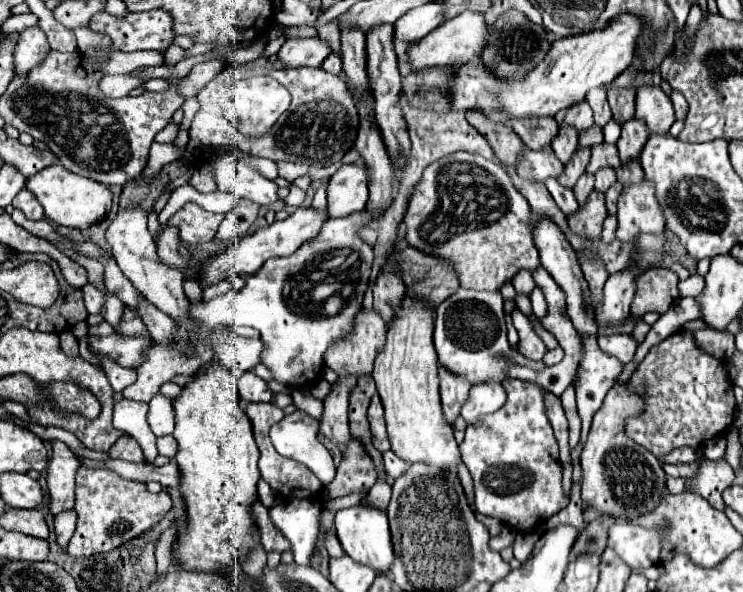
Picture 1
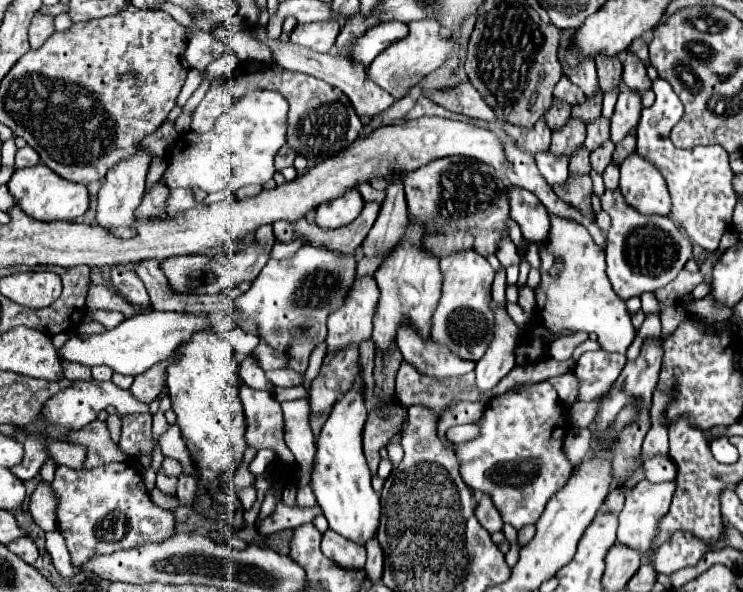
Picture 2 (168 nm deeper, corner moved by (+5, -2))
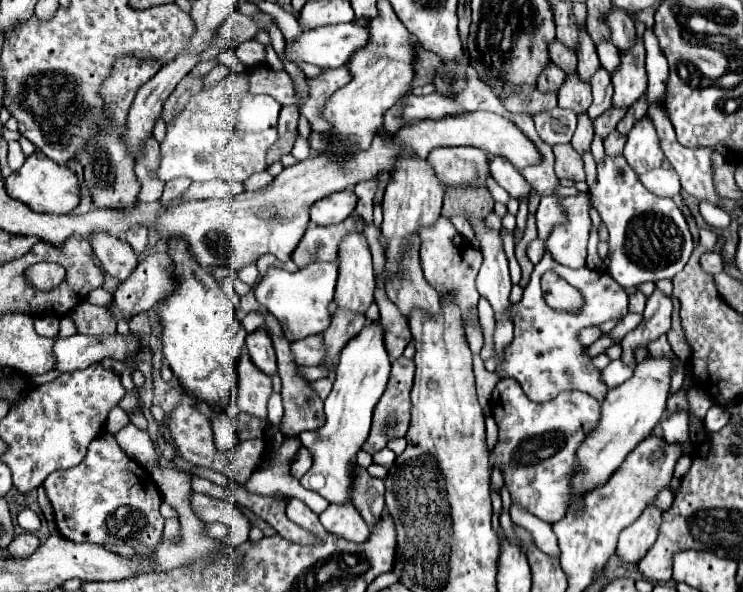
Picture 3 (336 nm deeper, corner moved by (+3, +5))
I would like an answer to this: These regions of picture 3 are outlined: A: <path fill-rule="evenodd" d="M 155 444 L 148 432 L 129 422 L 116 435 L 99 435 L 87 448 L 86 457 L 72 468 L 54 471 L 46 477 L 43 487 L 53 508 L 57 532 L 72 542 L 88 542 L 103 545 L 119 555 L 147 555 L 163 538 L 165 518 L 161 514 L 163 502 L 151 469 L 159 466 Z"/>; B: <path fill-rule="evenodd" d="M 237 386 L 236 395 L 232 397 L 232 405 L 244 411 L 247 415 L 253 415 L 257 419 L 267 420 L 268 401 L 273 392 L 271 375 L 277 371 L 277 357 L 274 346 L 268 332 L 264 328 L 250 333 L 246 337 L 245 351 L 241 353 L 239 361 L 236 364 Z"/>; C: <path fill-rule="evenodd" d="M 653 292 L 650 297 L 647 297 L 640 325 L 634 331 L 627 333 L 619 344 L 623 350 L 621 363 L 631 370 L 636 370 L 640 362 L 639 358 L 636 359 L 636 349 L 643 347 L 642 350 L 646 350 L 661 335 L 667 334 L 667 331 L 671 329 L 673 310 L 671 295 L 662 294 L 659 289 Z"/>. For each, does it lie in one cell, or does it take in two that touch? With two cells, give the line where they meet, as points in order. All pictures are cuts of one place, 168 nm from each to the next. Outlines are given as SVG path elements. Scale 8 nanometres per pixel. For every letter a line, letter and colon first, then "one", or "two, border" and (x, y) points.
A: two, border (113, 436), (117, 444), (131, 458), (150, 470)
B: two, border (245, 350), (251, 362), (269, 376)
C: one

